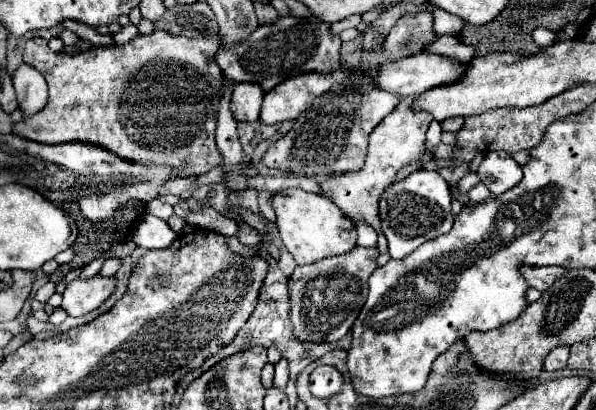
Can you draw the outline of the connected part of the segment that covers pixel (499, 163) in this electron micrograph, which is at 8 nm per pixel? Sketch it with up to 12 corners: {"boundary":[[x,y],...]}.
{"boundary":[[507,151],[487,153],[477,175],[499,197],[519,185],[521,165]]}

